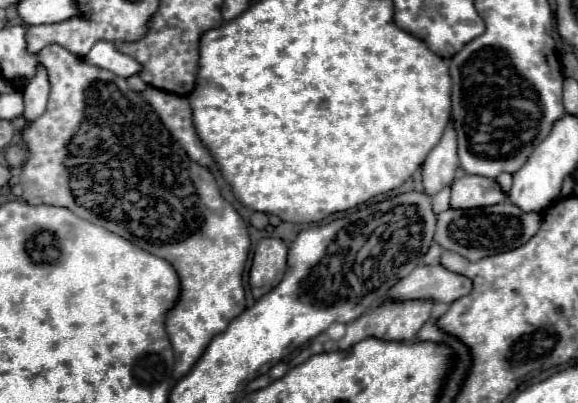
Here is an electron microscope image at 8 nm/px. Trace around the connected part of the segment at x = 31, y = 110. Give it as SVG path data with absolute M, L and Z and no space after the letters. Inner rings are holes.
M38 68L36 76L30 80L30 84L26 86L26 92L24 92L24 120L26 120L26 124L38 120L44 114L46 102L48 102L48 92L50 92L48 76L46 76L44 68Z

